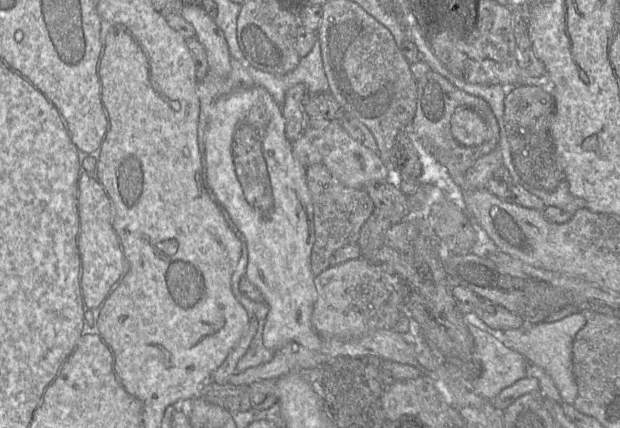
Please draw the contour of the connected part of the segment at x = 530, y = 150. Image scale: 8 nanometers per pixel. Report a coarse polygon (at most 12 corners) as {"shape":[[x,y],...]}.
{"shape":[[552,95],[504,98],[514,184],[537,197],[566,180],[549,131]]}

